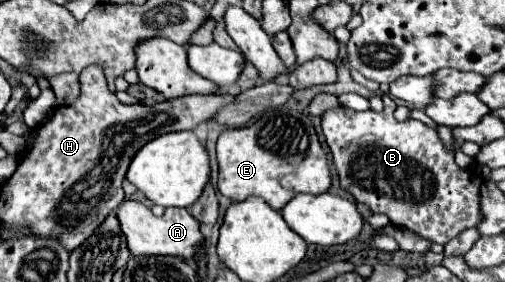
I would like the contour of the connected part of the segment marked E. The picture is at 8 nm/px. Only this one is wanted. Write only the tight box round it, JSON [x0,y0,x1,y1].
[217,110,331,210]

